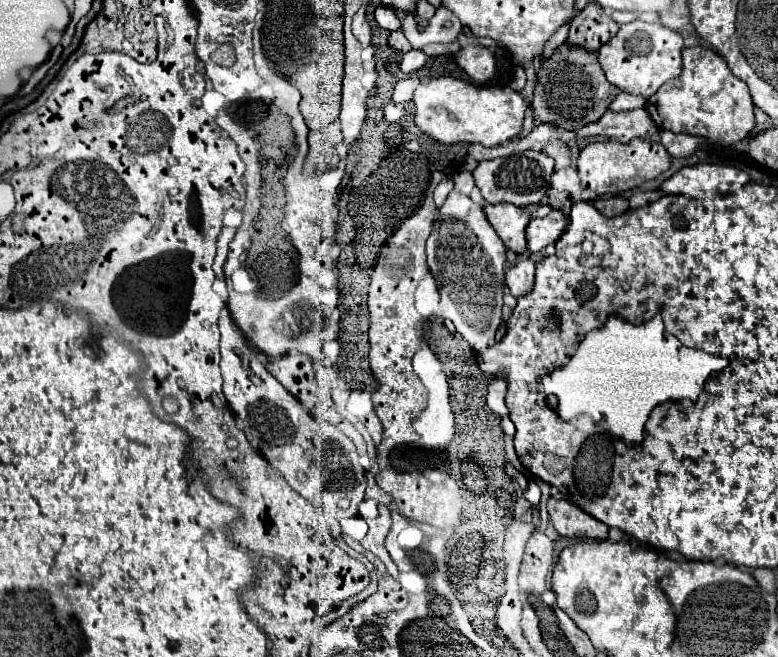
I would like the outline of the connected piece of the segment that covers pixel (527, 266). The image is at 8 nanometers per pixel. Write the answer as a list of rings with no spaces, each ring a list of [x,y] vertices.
[[[522,258],[506,272],[506,286],[510,288],[510,294],[514,298],[530,292],[534,282],[534,270],[536,270],[536,262],[532,258]]]

